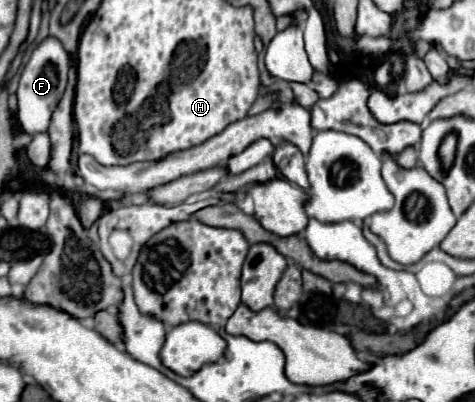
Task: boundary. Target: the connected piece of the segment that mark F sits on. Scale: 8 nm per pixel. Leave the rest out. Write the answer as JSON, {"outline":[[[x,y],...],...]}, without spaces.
{"outline":[[[46,38],[30,56],[18,86],[18,122],[28,134],[46,132],[68,80],[68,52],[56,38]]]}

